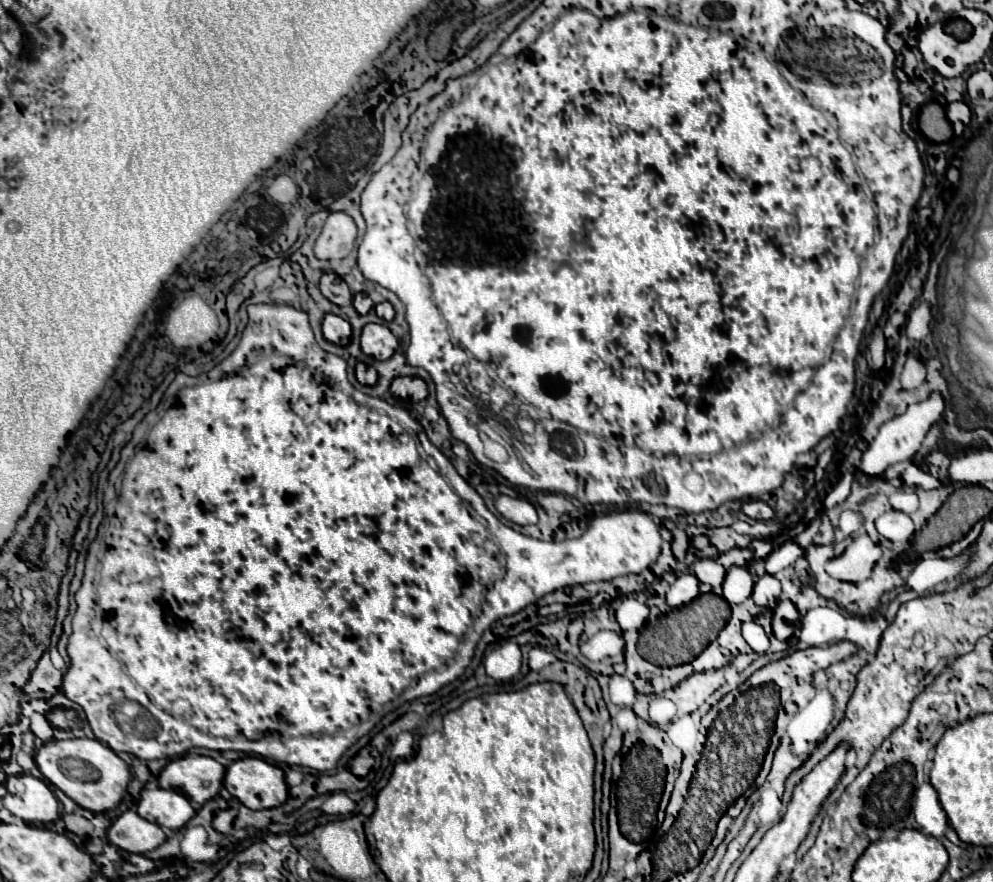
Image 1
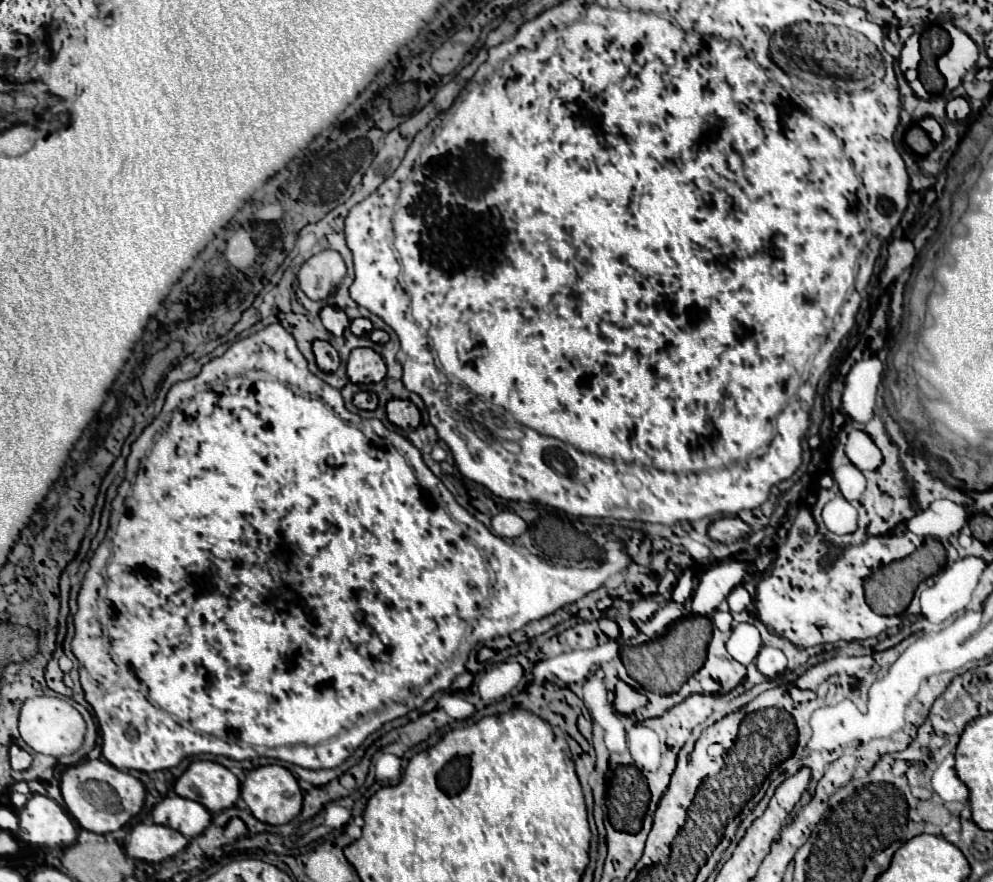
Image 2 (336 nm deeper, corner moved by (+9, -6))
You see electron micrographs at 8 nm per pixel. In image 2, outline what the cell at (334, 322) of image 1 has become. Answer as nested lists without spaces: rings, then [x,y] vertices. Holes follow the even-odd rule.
[[[315,341],[313,343],[313,353],[317,359],[317,365],[325,373],[333,373],[339,367],[339,353],[329,341]]]

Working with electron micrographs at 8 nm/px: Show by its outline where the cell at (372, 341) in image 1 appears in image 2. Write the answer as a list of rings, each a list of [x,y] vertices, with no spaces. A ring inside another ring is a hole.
[[[369,347],[353,349],[347,361],[347,375],[357,385],[379,383],[385,377],[385,361],[377,351]]]

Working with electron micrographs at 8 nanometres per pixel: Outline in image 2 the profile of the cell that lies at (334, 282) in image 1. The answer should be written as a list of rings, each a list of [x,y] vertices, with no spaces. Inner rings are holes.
[[[325,305],[321,309],[321,321],[325,329],[333,335],[343,335],[343,331],[349,327],[349,317],[343,313],[343,309],[333,305]]]

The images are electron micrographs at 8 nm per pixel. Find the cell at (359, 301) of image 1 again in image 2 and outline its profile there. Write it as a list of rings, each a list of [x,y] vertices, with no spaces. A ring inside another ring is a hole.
[[[357,317],[357,319],[351,321],[349,329],[351,329],[355,335],[369,335],[369,333],[373,331],[373,323],[371,323],[369,319],[365,319],[365,317]]]

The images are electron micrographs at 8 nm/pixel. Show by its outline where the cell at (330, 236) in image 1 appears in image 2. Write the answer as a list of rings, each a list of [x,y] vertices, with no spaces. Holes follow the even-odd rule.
[[[325,249],[307,259],[299,269],[299,287],[309,299],[323,301],[339,287],[345,277],[345,261],[341,253]]]

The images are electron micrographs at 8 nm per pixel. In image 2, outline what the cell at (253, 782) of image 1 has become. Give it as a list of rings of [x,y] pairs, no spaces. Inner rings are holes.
[[[265,765],[265,767],[251,769],[247,773],[245,781],[241,783],[241,799],[247,803],[253,817],[259,819],[261,823],[283,825],[283,823],[289,823],[301,811],[303,793],[301,793],[301,789],[297,785],[297,779],[285,767],[281,767],[281,765]]]

